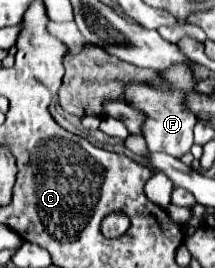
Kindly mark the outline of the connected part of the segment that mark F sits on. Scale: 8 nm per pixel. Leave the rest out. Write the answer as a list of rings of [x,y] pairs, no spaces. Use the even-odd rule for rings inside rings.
[[[173,64],[171,68],[161,72],[161,82],[167,84],[167,88],[159,88],[159,84],[127,84],[123,92],[123,100],[141,110],[145,114],[143,122],[143,136],[147,140],[147,146],[151,152],[165,152],[169,156],[183,156],[193,146],[193,126],[197,124],[197,116],[187,108],[185,100],[189,94],[195,92],[195,78],[191,68],[185,64]]]

